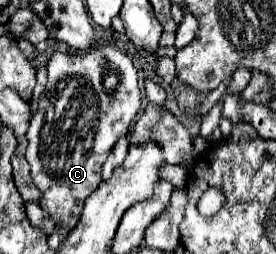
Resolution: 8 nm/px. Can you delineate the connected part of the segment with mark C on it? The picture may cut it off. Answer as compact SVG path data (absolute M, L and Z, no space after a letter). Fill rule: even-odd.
M110 45L84 53L56 51L46 69L48 83L26 133L26 159L32 179L42 191L38 203L44 213L58 225L74 229L86 197L100 185L102 163L116 141L128 133L132 119L140 111L140 87L134 63Z

